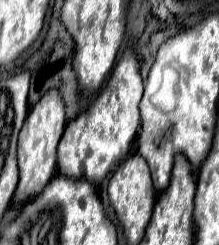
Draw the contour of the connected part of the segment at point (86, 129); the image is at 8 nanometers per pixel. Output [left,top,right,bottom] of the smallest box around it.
[58,48,142,184]

